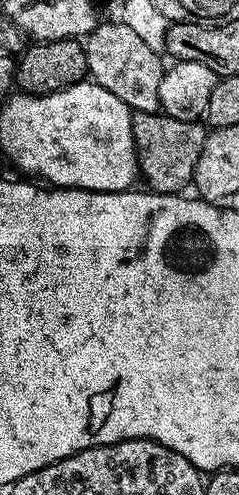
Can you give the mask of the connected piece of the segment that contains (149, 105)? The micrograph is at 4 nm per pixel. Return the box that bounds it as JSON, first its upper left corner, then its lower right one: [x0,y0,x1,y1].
[83,20,163,113]

